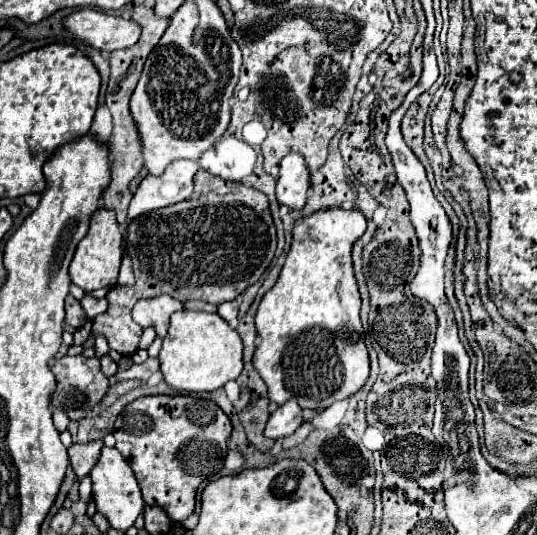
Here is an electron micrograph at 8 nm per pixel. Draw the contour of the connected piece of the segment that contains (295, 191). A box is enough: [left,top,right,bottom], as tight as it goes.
[277,153,309,209]

